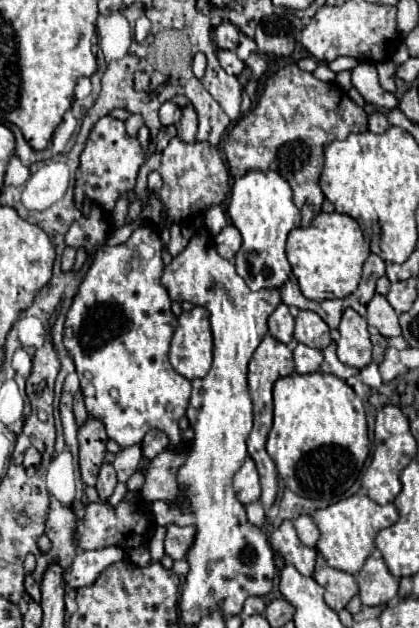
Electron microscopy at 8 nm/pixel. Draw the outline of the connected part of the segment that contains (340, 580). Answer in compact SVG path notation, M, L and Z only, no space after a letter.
M321 556L317 558L313 578L315 580L321 578L321 582L325 586L325 602L335 612L343 610L347 606L347 602L357 594L355 578L347 572L341 572L341 570L335 570L335 568L327 566L327 562Z

